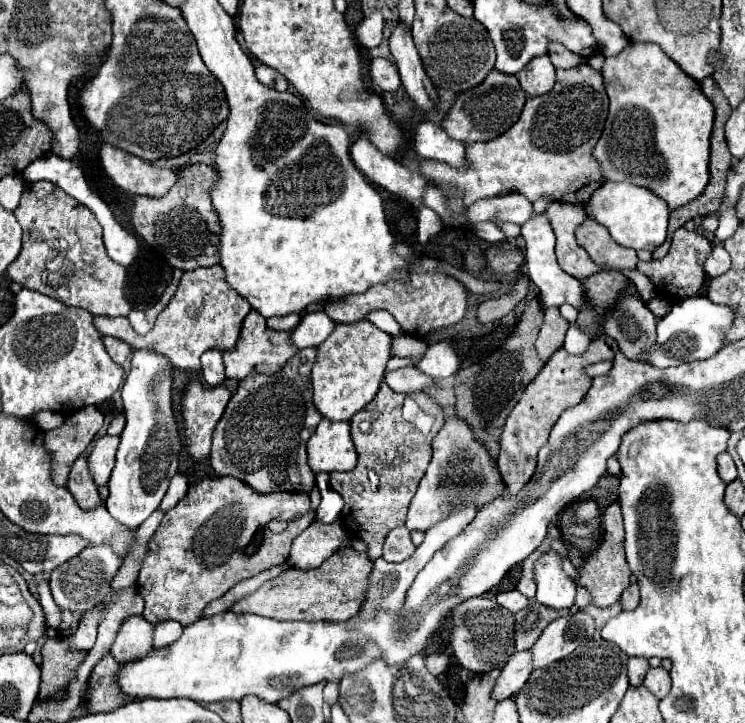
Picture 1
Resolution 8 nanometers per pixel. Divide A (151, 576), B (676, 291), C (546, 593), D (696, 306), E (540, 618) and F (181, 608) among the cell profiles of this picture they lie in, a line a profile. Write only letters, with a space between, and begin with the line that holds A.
A F
B
C
D
E

